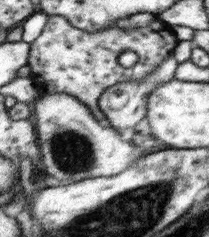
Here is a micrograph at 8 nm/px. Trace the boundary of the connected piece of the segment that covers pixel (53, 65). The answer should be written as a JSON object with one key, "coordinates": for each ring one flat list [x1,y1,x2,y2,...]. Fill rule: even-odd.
{"coordinates":[[50,16,43,32,30,44,30,78,39,92,75,97,89,107,101,125,111,126,104,110,100,108,100,97,113,85,141,81,147,77,161,61,173,53,175,45,177,39,173,37,171,27,158,19,146,27,125,30,111,26,96,33,88,33,76,29,63,17],[123,51,132,51,136,55,131,67,120,64,119,56]]}

